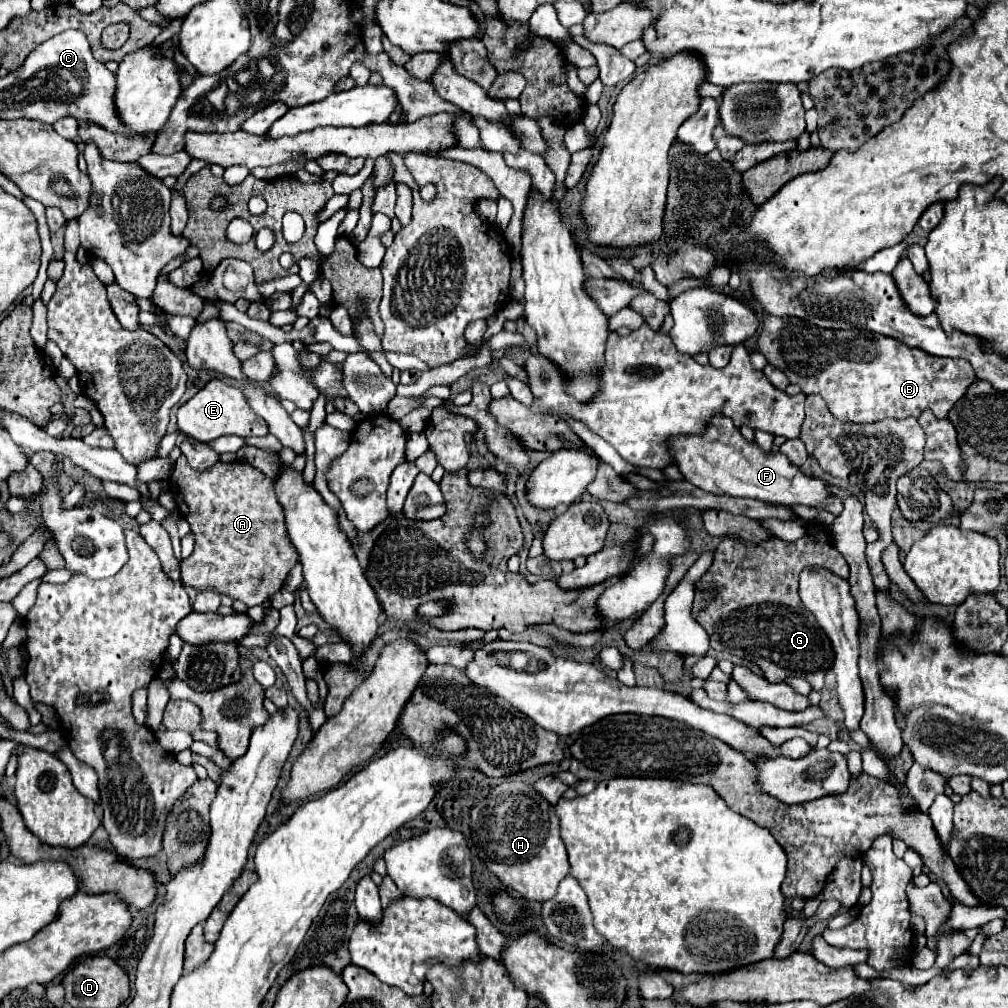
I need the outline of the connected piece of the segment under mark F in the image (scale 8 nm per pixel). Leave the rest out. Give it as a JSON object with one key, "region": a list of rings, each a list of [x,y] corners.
{"region":[[[723,415],[711,417],[701,435],[679,435],[669,439],[669,453],[673,461],[677,461],[683,477],[707,493],[807,507],[821,507],[833,497],[823,479],[805,475],[797,465],[791,465],[783,453],[763,451],[755,441],[747,441],[739,429],[735,429],[735,423]]]}

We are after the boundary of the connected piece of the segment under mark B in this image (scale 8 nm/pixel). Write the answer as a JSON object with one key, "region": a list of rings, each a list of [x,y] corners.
{"region":[[[763,317],[763,327],[759,335],[759,351],[765,359],[779,367],[787,377],[789,383],[801,387],[803,393],[817,393],[825,399],[829,411],[841,421],[855,421],[855,423],[871,423],[883,421],[887,417],[905,419],[905,417],[919,417],[921,411],[931,409],[935,417],[945,419],[949,409],[965,395],[967,387],[975,381],[975,371],[969,361],[965,359],[945,359],[923,353],[921,349],[909,349],[907,345],[895,341],[893,337],[869,333],[869,331],[837,331],[837,329],[821,329],[811,325],[803,319],[793,317]]]}

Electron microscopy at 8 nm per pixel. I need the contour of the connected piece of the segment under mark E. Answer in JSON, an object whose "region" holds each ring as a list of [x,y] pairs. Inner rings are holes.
{"region":[[[211,379],[203,389],[197,391],[195,397],[191,397],[187,403],[183,403],[177,409],[177,427],[185,435],[203,443],[213,441],[221,435],[241,435],[241,437],[267,435],[267,423],[259,415],[253,413],[243,393],[221,379]]]}

